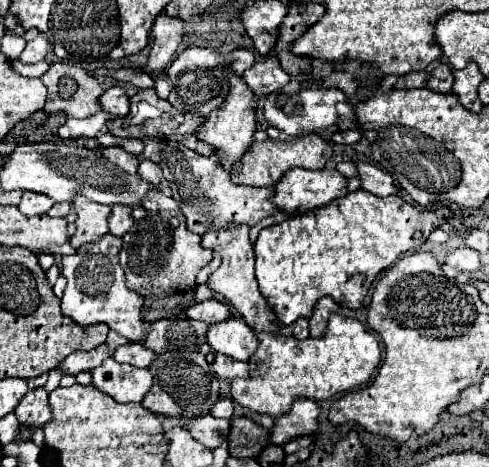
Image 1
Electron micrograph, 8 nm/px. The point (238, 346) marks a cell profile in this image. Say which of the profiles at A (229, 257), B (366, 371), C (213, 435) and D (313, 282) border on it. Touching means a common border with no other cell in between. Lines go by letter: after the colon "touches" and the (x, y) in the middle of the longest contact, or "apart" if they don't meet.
A: touches (248, 324)
B: touches (258, 345)
C: apart
D: apart

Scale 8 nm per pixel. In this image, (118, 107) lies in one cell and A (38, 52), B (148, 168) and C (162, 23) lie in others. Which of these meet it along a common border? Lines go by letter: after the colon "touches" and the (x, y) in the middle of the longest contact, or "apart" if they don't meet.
A: apart
B: apart
C: apart

